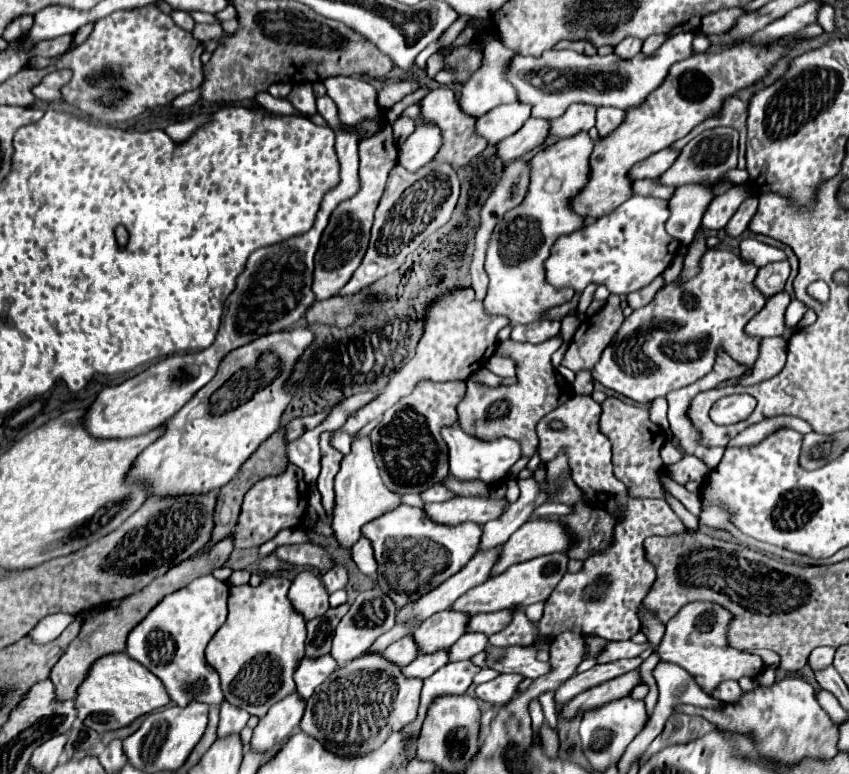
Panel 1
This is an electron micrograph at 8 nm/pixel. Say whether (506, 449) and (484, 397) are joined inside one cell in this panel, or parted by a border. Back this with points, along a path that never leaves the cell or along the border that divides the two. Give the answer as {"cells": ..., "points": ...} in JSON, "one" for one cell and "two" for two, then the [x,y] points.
{"cells":"two","points":[[457,424],[467,434],[472,434],[482,441],[492,440],[501,436],[512,438],[521,445],[522,456]]}

